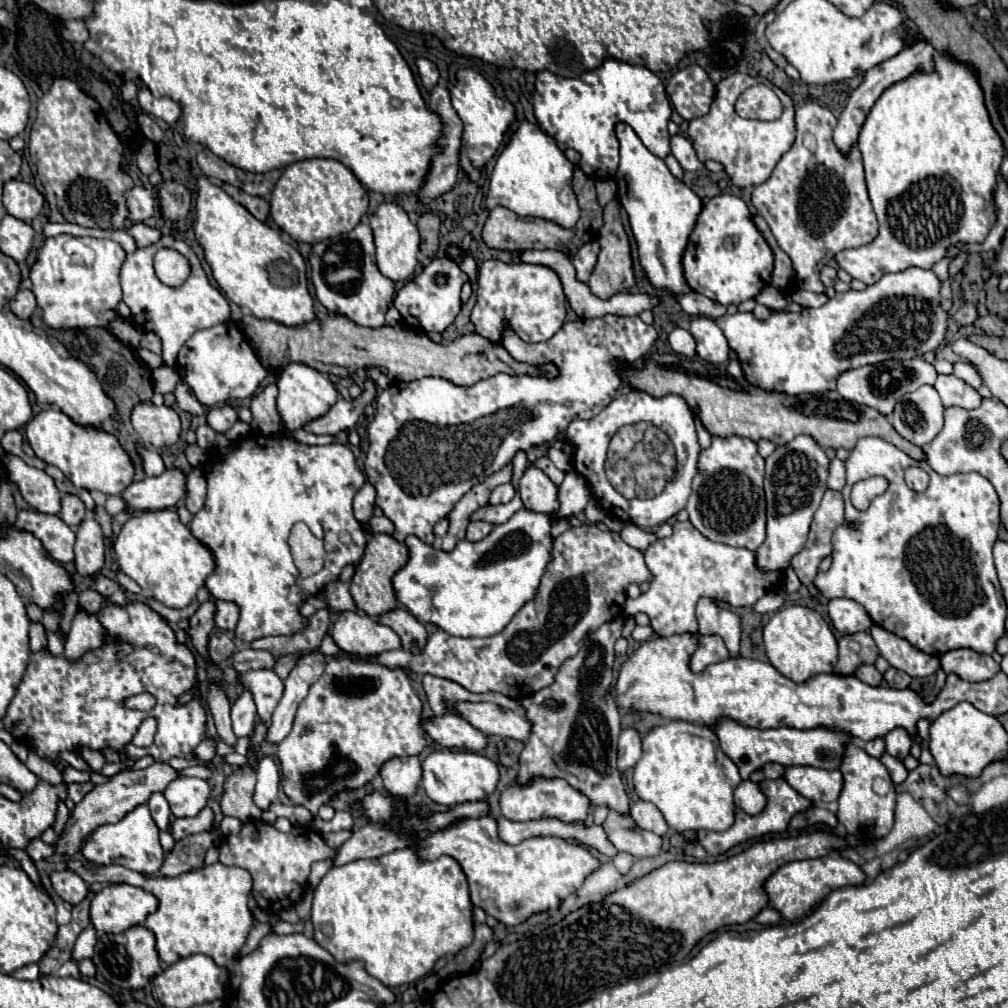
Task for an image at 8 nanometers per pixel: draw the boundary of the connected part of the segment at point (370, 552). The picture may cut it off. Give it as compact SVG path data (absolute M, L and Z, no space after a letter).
M373 533L367 541L367 547L365 547L365 553L363 553L363 559L359 561L359 567L351 579L351 597L355 601L355 605L367 613L369 617L377 617L381 613L387 613L391 609L395 609L397 605L397 599L395 599L395 593L393 593L393 585L391 585L391 579L393 575L407 563L409 559L409 551L403 543L395 541L391 535L385 535L385 533Z

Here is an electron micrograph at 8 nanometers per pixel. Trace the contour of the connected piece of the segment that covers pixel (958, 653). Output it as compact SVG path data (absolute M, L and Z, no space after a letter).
M955 649L947 651L941 657L941 669L949 675L955 673L965 681L987 681L991 679L1001 667L989 655L979 655L971 649Z

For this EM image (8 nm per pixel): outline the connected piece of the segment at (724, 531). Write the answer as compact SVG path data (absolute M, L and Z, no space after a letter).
M711 437L711 445L699 455L699 473L693 479L693 493L687 503L689 521L699 529L707 539L725 539L727 545L737 545L755 551L765 541L765 495L763 495L763 475L765 461L757 453L757 443L743 437Z

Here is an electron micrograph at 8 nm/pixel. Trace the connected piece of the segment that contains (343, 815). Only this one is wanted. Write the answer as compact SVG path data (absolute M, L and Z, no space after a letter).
M337 811L333 821L325 823L325 829L329 831L341 831L341 829L351 829L353 827L353 815L349 811Z

